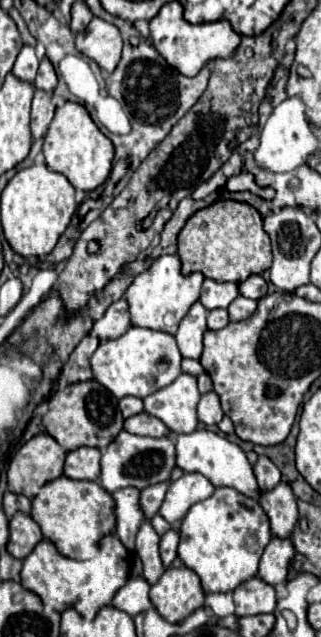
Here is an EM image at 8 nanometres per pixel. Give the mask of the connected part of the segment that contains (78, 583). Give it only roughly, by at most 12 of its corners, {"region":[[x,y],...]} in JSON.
{"region":[[106,536],[88,560],[42,540],[22,586],[56,612],[92,620],[130,578],[130,556]]}

